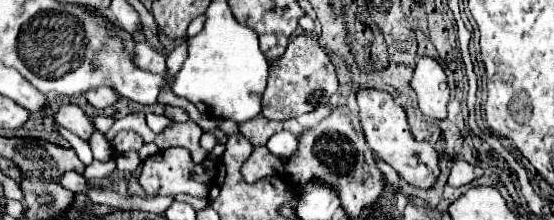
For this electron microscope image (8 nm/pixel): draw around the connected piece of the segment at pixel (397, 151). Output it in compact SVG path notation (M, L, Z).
M360 91L358 93L358 107L360 107L360 119L366 133L366 141L376 157L384 159L408 185L418 189L430 189L434 181L440 175L438 167L438 151L426 143L416 141L410 133L406 113L402 107L398 107L390 93L384 91Z

